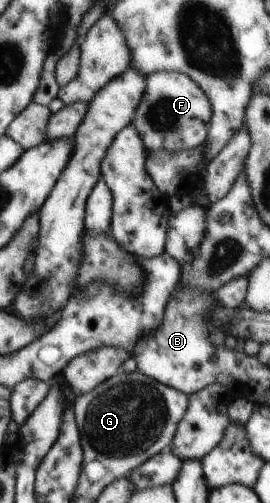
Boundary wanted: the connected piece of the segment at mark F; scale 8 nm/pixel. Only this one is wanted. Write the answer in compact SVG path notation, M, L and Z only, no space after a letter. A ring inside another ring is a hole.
M158 71L146 76L146 93L131 124L142 135L147 153L157 153L160 149L176 153L203 145L208 137L210 119L210 99L194 80L178 71Z

